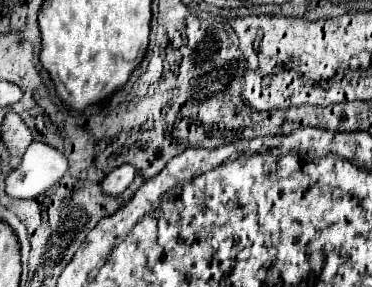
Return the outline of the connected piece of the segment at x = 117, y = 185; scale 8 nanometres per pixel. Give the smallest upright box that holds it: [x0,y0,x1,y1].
[102,165,136,197]

